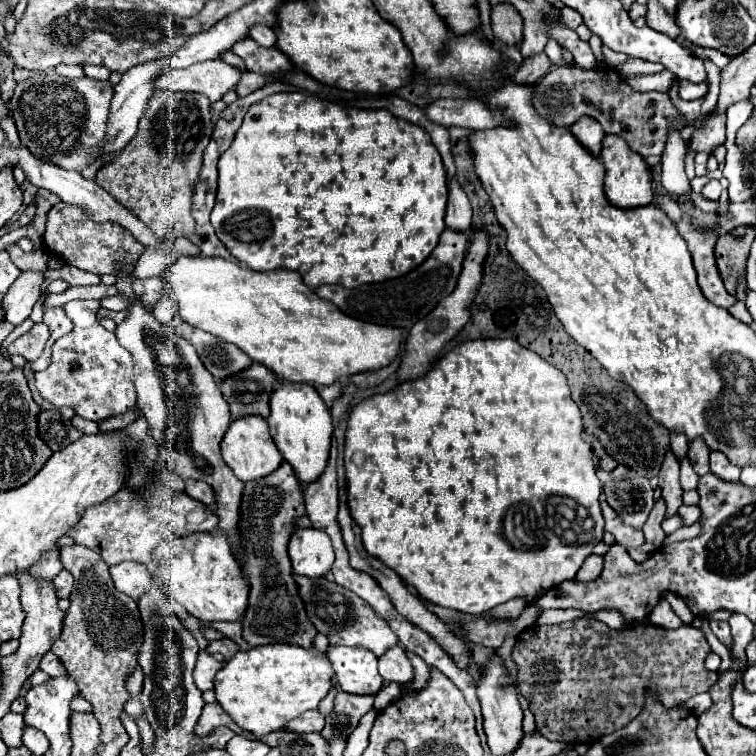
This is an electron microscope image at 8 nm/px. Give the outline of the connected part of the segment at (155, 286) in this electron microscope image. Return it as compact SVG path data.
M161 278L135 280L133 288L135 288L135 294L137 294L137 296L145 302L145 306L149 306L151 310L155 310L155 306L161 302L161 290L163 290Z

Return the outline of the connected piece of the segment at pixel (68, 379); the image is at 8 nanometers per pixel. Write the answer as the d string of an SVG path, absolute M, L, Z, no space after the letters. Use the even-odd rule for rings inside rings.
M71 300L63 306L65 314L73 320L75 328L71 334L59 338L53 344L53 362L47 370L43 372L35 372L35 380L37 380L37 390L39 394L51 402L53 406L61 408L61 406L71 406L79 416L87 418L87 420L103 420L109 416L117 416L123 414L127 410L131 410L135 406L135 386L133 386L133 358L131 354L117 342L113 332L107 332L101 322L97 320L97 310L99 310L99 302L97 300Z

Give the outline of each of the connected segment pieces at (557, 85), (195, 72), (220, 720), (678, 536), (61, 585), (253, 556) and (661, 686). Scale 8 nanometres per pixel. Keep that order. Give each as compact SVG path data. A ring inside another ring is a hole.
M561 64L557 66L555 70L551 70L545 78L541 78L537 84L535 84L535 94L533 94L533 104L537 108L537 112L557 124L557 126L571 126L575 120L579 120L581 116L591 116L595 118L603 130L607 134L617 134L621 136L633 152L641 154L643 158L651 156L651 154L661 154L663 152L663 146L665 146L665 140L667 140L667 124L671 120L681 120L685 124L685 120L677 114L677 110L673 108L671 100L667 94L663 92L635 92L633 88L629 88L617 74L617 70L611 70L611 68L605 68L605 70L583 70L579 66L567 66L567 64Z
M207 60L183 70L167 68L159 76L157 88L173 92L197 92L207 96L211 102L217 102L227 90L235 88L243 74L245 70L223 60Z
M219 702L205 704L203 714L201 714L201 718L197 722L197 728L195 728L195 736L197 738L209 738L211 732L217 730L217 728L221 728L221 726L227 726L227 728L239 732L239 726L223 712L223 708L219 706Z
M699 521L695 522L689 527L682 527L675 531L673 534L666 536L663 545L667 546L673 542L694 538L700 533L701 529L702 528Z
M61 570L59 576L53 580L53 586L55 586L59 598L69 598L69 594L73 590L73 578L71 578L71 574L67 570Z
M283 462L275 474L267 478L259 478L255 482L247 482L243 490L243 506L241 506L241 536L243 536L243 552L239 560L243 560L243 570L249 576L251 596L249 606L243 614L243 638L249 646L261 644L297 644L307 650L315 650L313 638L317 634L315 626L311 626L303 602L297 592L297 584L293 580L291 560L287 556L287 542L293 532L293 518L305 514L303 506L303 488L297 480L289 462Z
M577 618L563 624L527 628L517 636L511 658L517 666L517 680L521 696L529 702L535 716L537 732L547 740L565 744L593 744L605 734L611 734L631 722L643 708L645 688L655 688L659 700L667 706L679 706L699 692L707 692L717 674L703 668L703 662L711 646L701 628L679 626L675 630L641 624L623 630L611 630L607 624L595 618Z

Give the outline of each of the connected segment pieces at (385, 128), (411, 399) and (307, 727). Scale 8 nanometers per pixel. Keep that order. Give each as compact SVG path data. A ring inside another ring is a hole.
M303 92L271 94L263 98L263 102L255 102L249 106L243 124L235 132L231 146L219 158L219 188L217 188L217 202L211 212L211 224L219 240L229 248L229 252L239 262L247 264L251 270L257 272L273 272L279 268L295 270L301 274L303 282L307 282L309 288L317 288L321 284L343 284L345 288L357 288L359 284L383 282L403 276L415 266L419 266L431 254L431 250L439 242L441 232L445 230L443 214L449 198L447 174L437 148L429 140L431 140L429 134L421 126L397 118L385 108L379 110L341 108L339 104Z
M479 338L457 344L451 352L441 356L423 376L415 380L407 380L385 394L373 394L371 398L361 400L349 412L347 430L345 430L345 454L343 454L343 470L347 480L347 506L353 520L361 528L361 538L365 550L385 562L391 570L395 570L401 580L411 586L421 598L453 608L469 614L483 614L497 604L503 604L515 596L523 596L527 604L535 604L537 598L549 588L561 584L563 580L571 580L585 558L593 552L597 540L603 534L603 516L599 508L601 482L595 474L593 452L591 446L581 438L583 424L579 406L573 402L565 374L557 370L553 364L547 364L539 354L519 346L515 340L499 340L499 338ZM551 494L569 496L577 504L585 506L589 516L595 522L595 538L587 544L565 544L557 538L545 524L545 500Z
M309 710L307 714L301 714L299 718L291 720L287 724L289 730L295 730L295 732L321 732L325 726L325 716L319 714L319 710Z

